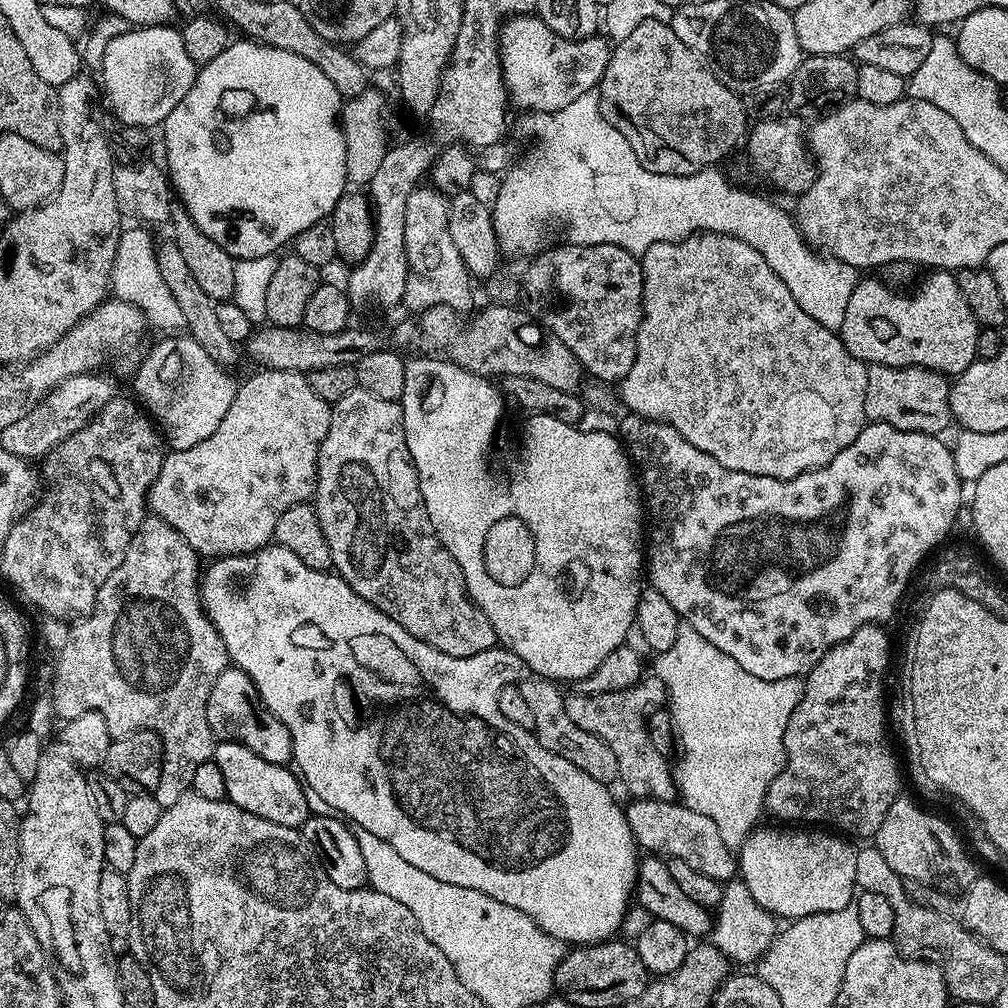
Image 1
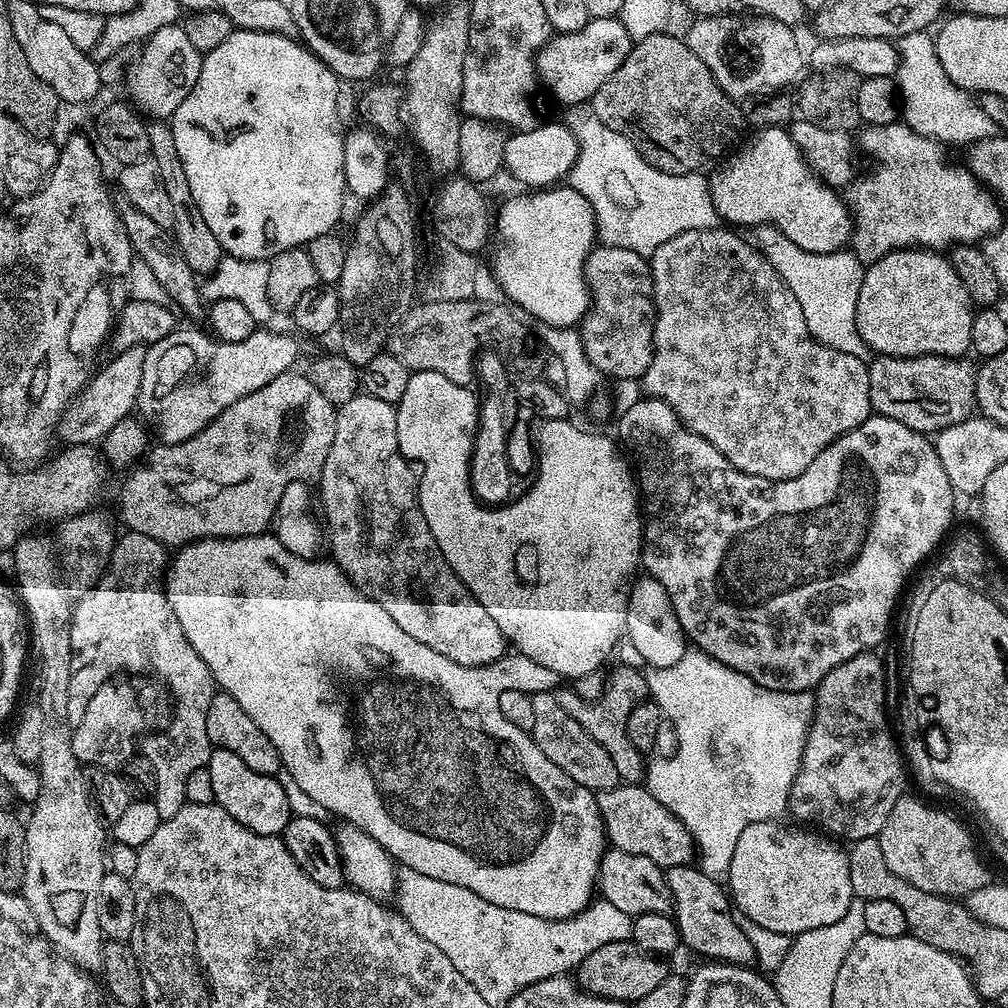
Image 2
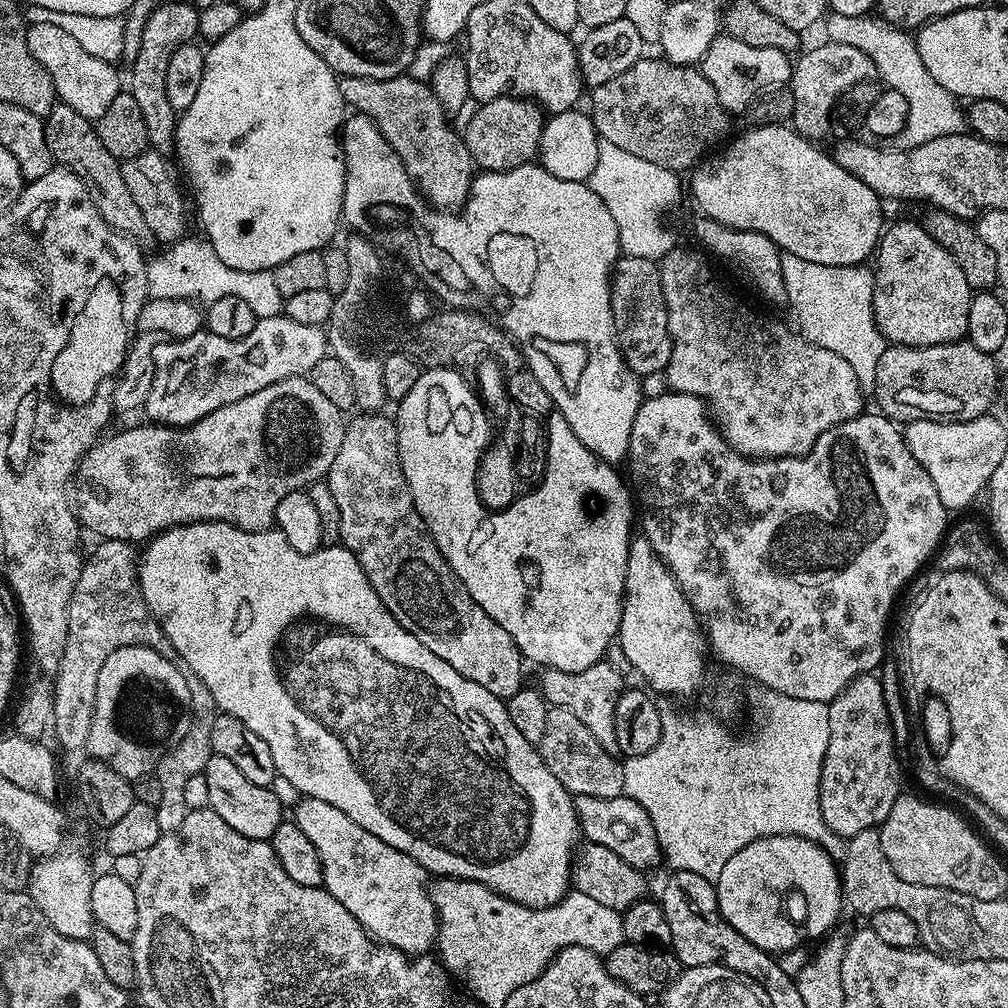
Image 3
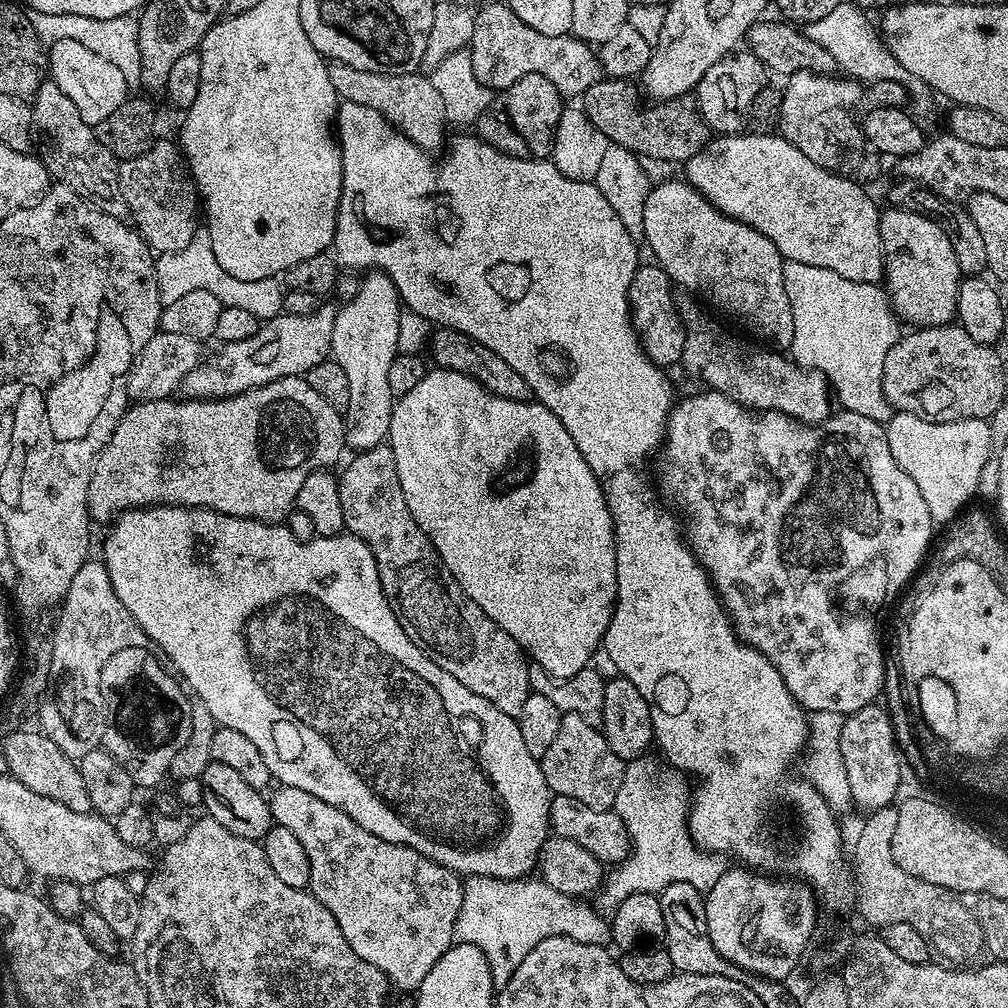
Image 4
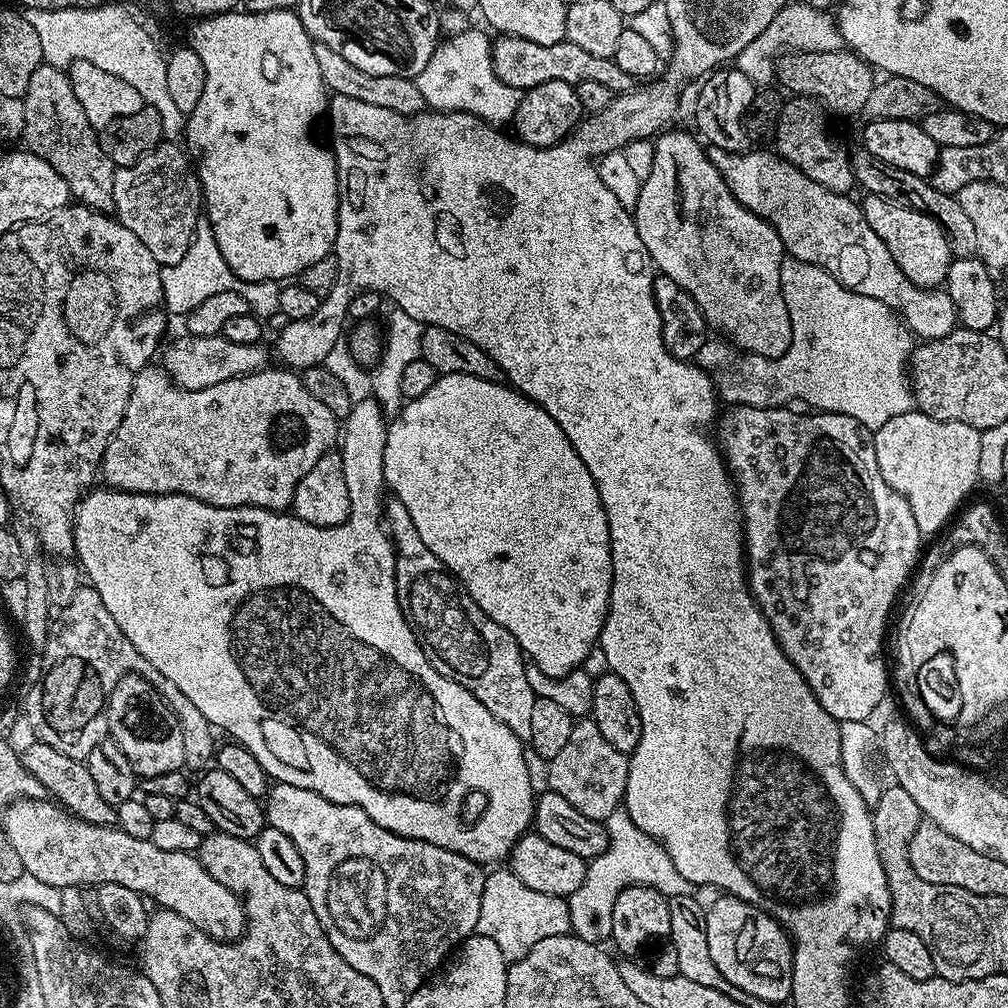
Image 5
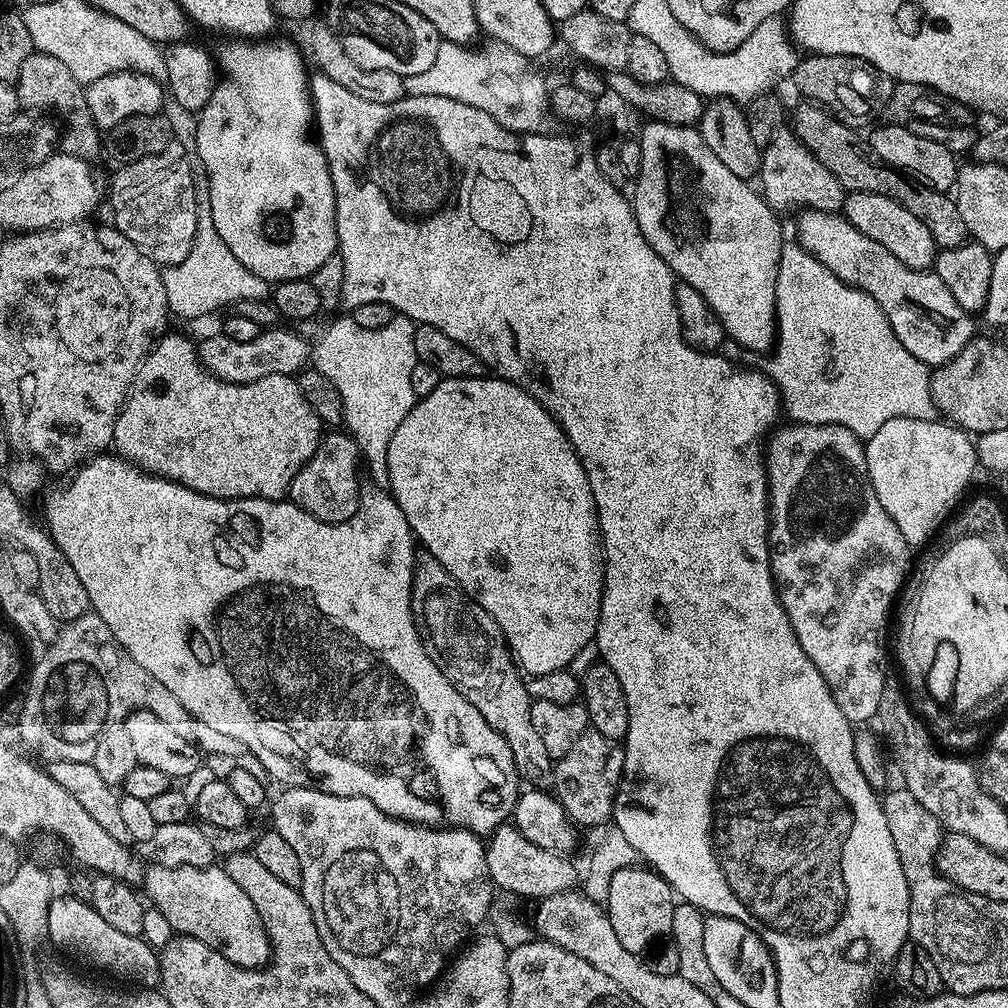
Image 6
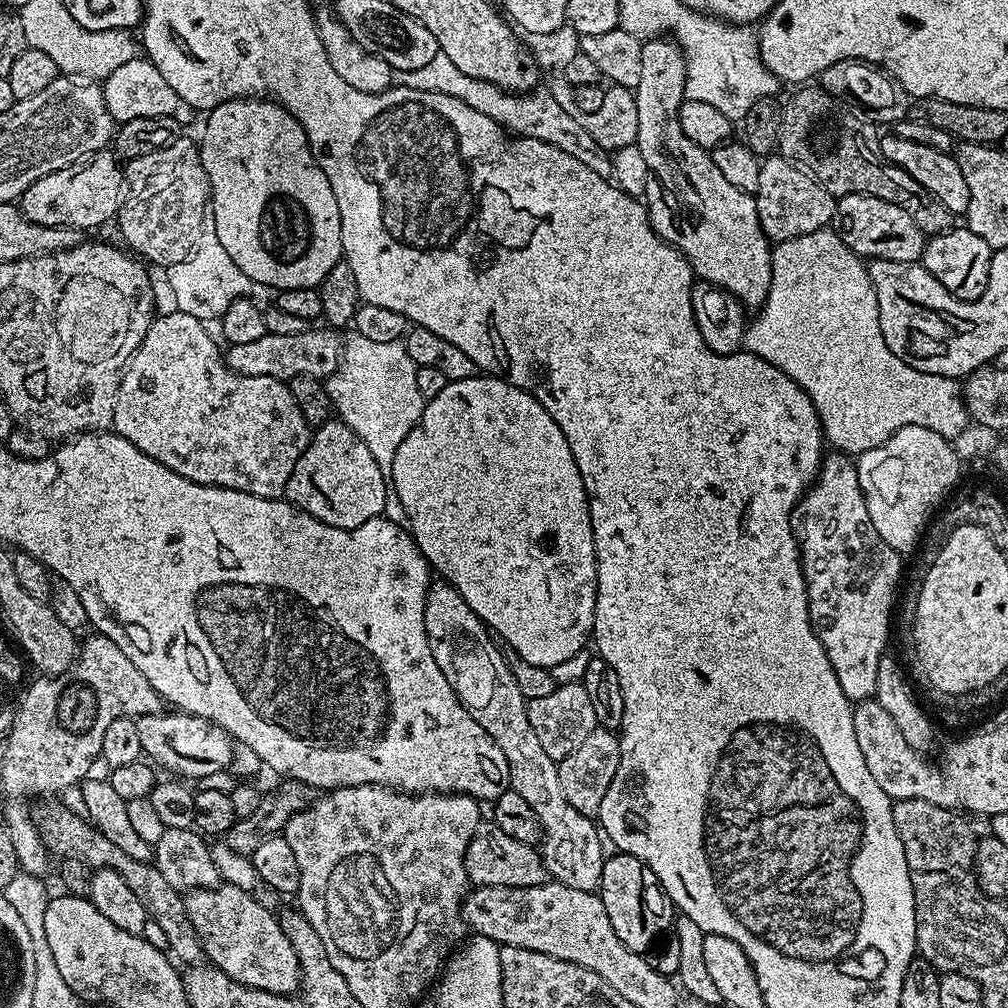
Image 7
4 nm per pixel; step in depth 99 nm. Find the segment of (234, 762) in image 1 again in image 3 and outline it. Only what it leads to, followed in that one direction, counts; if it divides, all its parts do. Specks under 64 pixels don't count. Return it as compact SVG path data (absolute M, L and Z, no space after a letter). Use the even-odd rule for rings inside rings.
M215 754L206 762L203 774L210 793L208 807L215 810L226 826L234 826L234 830L238 830L238 834L246 834L246 838L271 841L274 830L278 830L285 819L280 800L272 788L254 786L254 782L249 782L235 768L234 762Z

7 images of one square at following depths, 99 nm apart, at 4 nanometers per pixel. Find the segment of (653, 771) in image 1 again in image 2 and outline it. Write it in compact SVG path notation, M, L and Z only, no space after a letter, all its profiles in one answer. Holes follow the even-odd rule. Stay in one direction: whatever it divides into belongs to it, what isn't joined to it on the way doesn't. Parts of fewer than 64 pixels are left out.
M624 664L612 672L612 678L607 681L604 692L596 700L587 700L577 694L572 686L564 686L556 692L556 701L606 754L610 754L614 761L614 767L618 769L621 781L626 784L640 784L646 776L646 760L638 749L630 742L626 734L626 718L630 718L630 710L638 706L644 700L649 699L648 677L643 671Z

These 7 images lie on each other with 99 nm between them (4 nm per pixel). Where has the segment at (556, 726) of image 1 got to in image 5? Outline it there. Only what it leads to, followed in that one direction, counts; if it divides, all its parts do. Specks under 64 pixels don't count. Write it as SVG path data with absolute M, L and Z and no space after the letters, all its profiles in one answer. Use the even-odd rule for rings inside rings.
M580 718L573 723L566 746L562 746L561 752L554 754L554 758L547 761L546 768L548 768L547 787L562 794L562 798L566 798L566 802L570 802L570 806L574 806L578 814L586 814L586 818L604 822L610 814L614 814L621 807L628 777L628 756L614 750L614 746L610 746L606 738L602 738L598 726L592 719Z

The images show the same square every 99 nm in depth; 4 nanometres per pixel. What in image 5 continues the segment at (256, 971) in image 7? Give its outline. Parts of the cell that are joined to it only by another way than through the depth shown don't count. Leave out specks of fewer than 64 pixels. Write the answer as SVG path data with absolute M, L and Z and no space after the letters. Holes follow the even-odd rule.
M21 798L15 800L2 814L2 831L6 838L10 838L10 846L22 858L22 866L30 875L61 890L79 890L85 886L99 886L118 882L118 886L127 886L139 896L147 898L153 905L170 910L174 914L182 914L186 922L194 922L198 930L202 930L211 940L235 942L244 935L246 921L244 919L244 904L214 874L210 874L202 862L193 853L161 850L154 846L154 842L142 838L130 838L130 834L123 832L118 826L106 824L91 824L69 815L65 809L51 799L30 800Z

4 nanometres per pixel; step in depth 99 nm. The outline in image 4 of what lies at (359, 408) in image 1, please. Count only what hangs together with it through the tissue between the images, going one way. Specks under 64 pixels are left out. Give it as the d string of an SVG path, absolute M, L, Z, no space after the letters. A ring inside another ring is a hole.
M382 443L365 452L356 452L353 457L353 460L345 466L344 473L339 473L338 476L344 526L351 535L358 537L362 542L366 542L366 546L370 546L370 550L374 554L374 562L378 566L378 578L382 582L382 590L386 594L386 598L390 602L402 630L406 630L406 634L410 638L410 642L414 642L414 646L418 646L434 663L442 666L442 670L446 670L446 674L454 674L454 678L458 678L458 682L462 682L462 686L466 686L466 690L474 690L474 694L478 694L482 698L486 698L486 702L498 706L498 710L502 710L502 714L519 717L522 705L526 702L530 691L528 687L528 665L530 660L524 649L518 646L518 642L514 642L514 638L510 638L510 634L506 634L506 630L502 630L502 626L495 624L486 615L482 610L482 606L478 606L478 602L474 602L465 594L462 586L458 586L458 582L450 574L450 570L446 570L442 558L436 553L434 546L418 526L418 522L414 522L414 518L410 514L410 506L406 506L406 494L402 494L402 482L398 482L398 466L394 462L394 450L392 447L387 443Z

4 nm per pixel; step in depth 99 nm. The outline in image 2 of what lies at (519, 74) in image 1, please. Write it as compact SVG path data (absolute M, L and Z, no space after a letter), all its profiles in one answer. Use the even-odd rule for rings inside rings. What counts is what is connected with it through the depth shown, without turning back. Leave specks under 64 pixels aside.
M616 16L590 18L577 32L556 34L536 54L536 71L541 85L552 91L552 96L563 106L591 101L594 93L622 66L630 54L633 38Z

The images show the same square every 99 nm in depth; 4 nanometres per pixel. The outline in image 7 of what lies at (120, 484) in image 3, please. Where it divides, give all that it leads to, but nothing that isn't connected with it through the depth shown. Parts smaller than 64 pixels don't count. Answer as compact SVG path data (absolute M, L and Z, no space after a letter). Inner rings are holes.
M175 310L153 319L146 338L142 338L138 350L123 369L116 391L112 428L122 438L134 442L142 454L150 454L150 458L190 482L279 500L284 496L294 462L298 462L306 450L310 425L302 418L302 410L298 410L294 394L290 394L285 381L269 376L239 376L228 368L225 353L216 345L217 337L212 337L204 328L207 328L205 321L194 318L194 314Z

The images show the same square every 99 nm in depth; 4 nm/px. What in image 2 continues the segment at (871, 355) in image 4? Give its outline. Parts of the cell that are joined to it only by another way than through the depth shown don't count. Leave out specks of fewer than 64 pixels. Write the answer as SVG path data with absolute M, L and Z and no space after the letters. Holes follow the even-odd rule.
M771 226L757 227L755 232L754 240L760 251L788 283L790 294L798 298L798 306L802 306L802 318L806 318L806 326L812 337L834 350L842 350L842 354L867 357L870 349L862 342L856 325L858 290L862 290L865 270L862 261L848 250L830 254L802 250L802 246L794 246L794 242L790 242L782 230Z

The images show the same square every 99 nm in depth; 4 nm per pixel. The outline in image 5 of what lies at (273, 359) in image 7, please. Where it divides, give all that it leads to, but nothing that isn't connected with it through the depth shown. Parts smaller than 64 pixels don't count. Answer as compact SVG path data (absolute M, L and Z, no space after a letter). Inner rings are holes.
M184 334L168 349L165 347L162 367L172 377L173 384L185 388L187 392L206 390L210 386L218 386L218 382L226 382L230 378L248 376L252 372L269 367L268 352L263 343L250 346L238 346L238 342L230 342L223 334L219 336L193 336Z

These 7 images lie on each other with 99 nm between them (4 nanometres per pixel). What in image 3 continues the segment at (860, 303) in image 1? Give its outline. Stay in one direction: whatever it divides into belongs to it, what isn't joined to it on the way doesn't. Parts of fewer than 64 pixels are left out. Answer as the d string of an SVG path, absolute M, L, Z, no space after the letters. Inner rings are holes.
M900 220L897 224L891 224L883 229L878 251L874 256L874 322L885 341L889 345L938 346L965 339L974 290L966 282L962 266L958 266L950 250L946 250L934 238L930 238L930 234L926 234L919 222L912 221L911 224L908 220Z

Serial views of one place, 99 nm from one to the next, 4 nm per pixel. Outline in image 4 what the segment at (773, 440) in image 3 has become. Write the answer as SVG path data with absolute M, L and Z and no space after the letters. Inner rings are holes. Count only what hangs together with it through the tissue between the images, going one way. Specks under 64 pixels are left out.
M681 299L678 307L680 322L684 325L682 368L690 375L697 376L704 383L701 385L734 398L734 402L744 408L775 410L801 422L822 421L833 411L830 385L822 373L800 367L783 351L773 350L768 346L755 348L754 345L731 336L718 321L711 320L692 300Z

